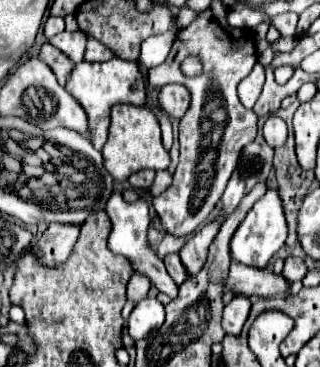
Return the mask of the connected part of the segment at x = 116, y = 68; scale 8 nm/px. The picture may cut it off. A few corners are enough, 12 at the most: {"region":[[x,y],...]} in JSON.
{"region":[[130,60],[80,62],[68,82],[102,148],[110,108],[144,106],[140,66]]}

